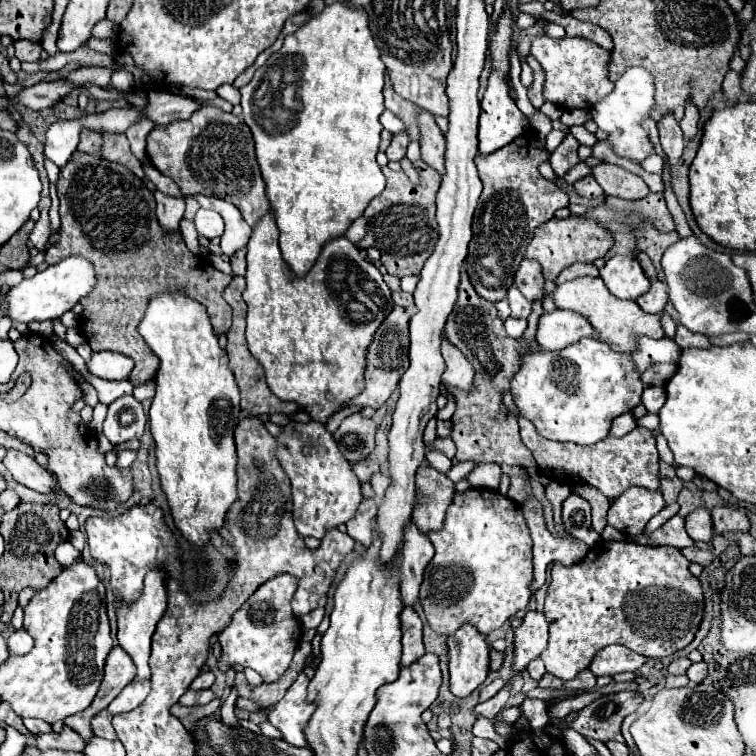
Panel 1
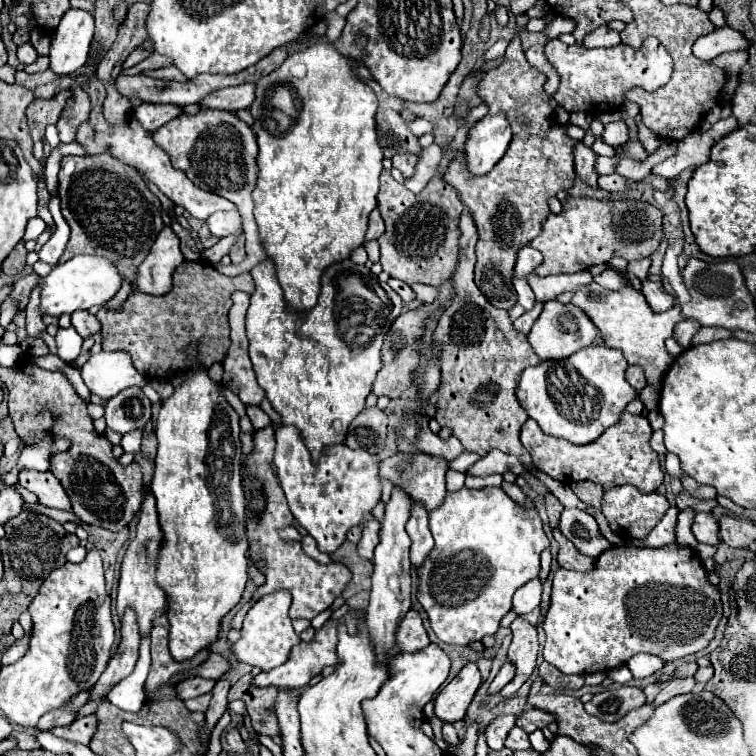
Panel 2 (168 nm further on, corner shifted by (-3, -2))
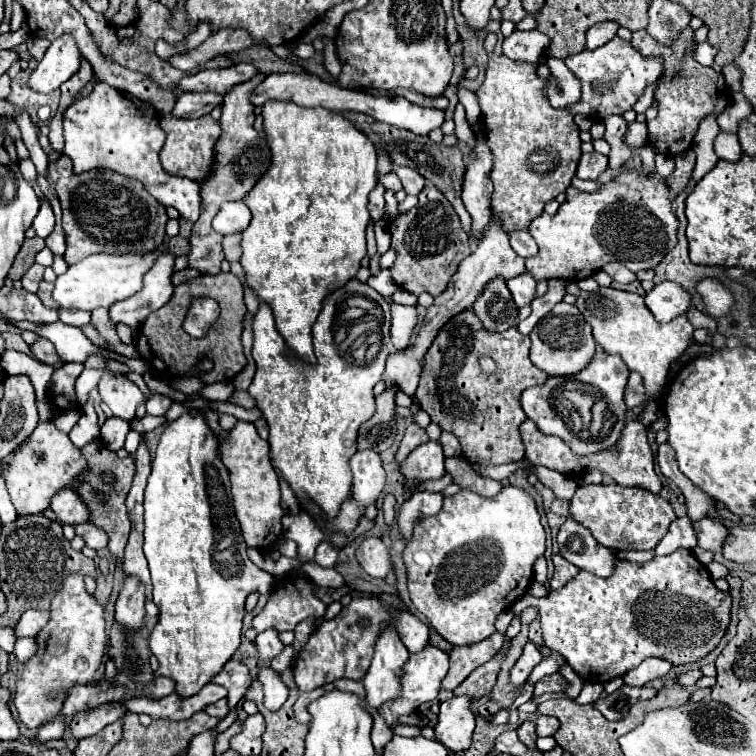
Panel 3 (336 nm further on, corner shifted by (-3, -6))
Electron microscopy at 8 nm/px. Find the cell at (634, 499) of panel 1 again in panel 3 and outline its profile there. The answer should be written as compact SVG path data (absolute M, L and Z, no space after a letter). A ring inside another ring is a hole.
M617 483L579 487L571 499L569 511L577 523L591 529L597 543L619 551L653 549L657 539L665 535L665 529L675 519L671 503L661 495L653 495L637 487L621 487Z

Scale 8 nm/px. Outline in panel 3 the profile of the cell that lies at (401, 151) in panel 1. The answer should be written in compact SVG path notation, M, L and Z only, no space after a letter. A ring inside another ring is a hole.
M395 167L395 173L399 175L399 179L401 179L403 189L405 189L407 195L417 195L423 189L423 185L425 185L425 179L415 169Z

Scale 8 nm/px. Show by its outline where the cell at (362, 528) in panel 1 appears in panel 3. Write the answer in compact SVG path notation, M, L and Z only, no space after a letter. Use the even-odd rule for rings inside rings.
M377 537L363 539L363 543L355 551L355 557L357 557L359 565L365 569L365 573L369 573L371 577L385 579L389 575L389 571L393 569L389 549Z

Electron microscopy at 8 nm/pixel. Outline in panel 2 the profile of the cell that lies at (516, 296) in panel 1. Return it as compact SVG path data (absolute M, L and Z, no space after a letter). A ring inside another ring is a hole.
M513 277L513 287L515 287L515 291L517 291L517 301L519 301L525 309L531 309L533 303L535 303L535 295L533 295L533 291L529 289L527 281L519 281L517 277Z

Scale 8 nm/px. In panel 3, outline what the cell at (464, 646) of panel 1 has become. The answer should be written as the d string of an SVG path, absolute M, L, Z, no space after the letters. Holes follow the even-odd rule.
M453 695L441 703L439 723L435 727L437 739L449 751L465 751L471 745L471 735L475 729L475 715L471 711L471 697Z

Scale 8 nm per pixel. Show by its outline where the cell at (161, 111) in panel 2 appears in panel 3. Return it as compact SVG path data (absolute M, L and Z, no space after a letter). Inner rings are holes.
M185 93L185 97L179 97L175 101L175 107L171 111L173 117L179 117L179 119L199 119L207 113L211 113L211 109L215 105L223 103L223 97L213 97L213 93Z

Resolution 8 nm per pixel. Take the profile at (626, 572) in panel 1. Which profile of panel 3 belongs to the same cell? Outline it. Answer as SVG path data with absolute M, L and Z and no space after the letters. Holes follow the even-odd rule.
M677 549L665 557L655 555L647 563L617 559L611 577L597 577L589 571L579 571L561 589L551 589L547 597L537 598L525 593L511 610L519 616L532 605L539 609L545 645L551 651L557 651L581 679L607 683L631 671L649 657L661 657L673 665L685 665L703 659L717 647L727 631L731 597L713 585L707 567L701 565L689 549Z

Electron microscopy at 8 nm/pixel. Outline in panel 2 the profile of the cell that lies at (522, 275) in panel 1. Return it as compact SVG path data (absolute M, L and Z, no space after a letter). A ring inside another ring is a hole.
M523 245L517 253L517 265L515 265L515 275L525 279L531 271L535 271L535 267L541 263L541 253L537 249L533 249L531 245Z

